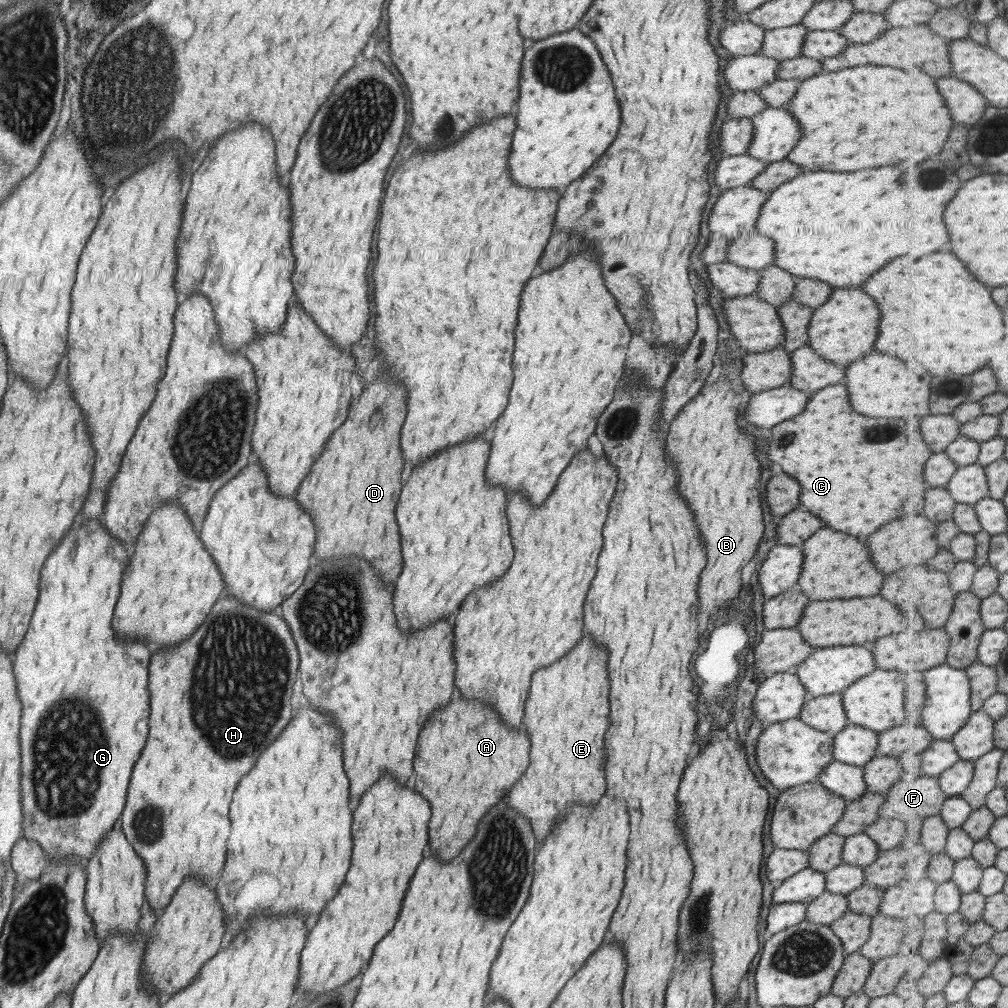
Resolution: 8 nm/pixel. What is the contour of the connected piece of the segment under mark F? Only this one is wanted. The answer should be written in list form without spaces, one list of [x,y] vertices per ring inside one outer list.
[[[911,771],[885,793],[885,805],[879,815],[886,816],[887,819],[912,820],[914,824],[919,825],[922,819],[939,815],[948,798],[949,794],[940,787],[938,777]]]

